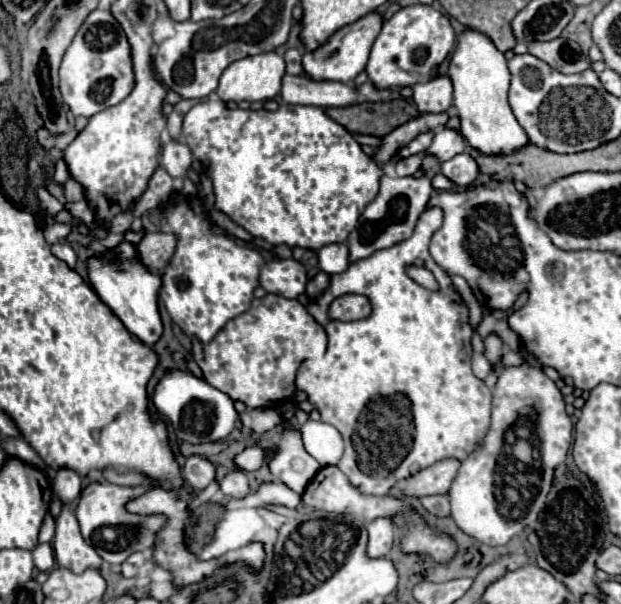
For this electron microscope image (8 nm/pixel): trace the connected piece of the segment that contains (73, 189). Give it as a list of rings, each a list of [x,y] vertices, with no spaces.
[[[72,177],[65,183],[65,197],[67,201],[81,201],[85,198],[84,188],[77,181],[73,181]]]

